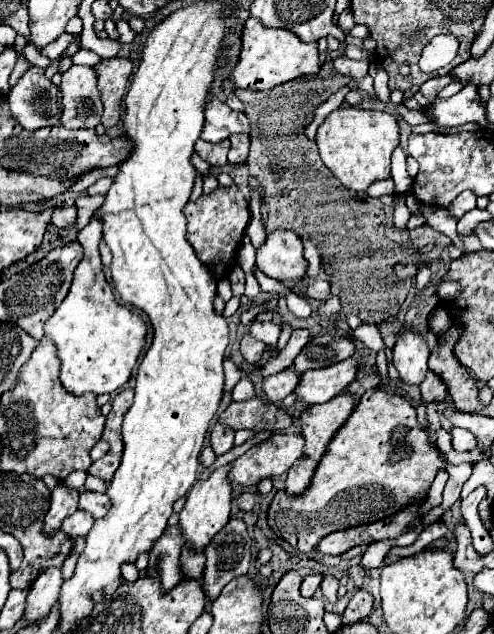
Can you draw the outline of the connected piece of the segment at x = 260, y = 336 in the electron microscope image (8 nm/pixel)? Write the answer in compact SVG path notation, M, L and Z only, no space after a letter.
M252 322L250 336L254 336L256 340L260 340L268 346L274 346L280 336L280 326L276 326L274 322Z

